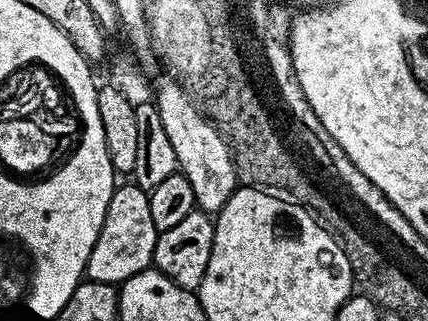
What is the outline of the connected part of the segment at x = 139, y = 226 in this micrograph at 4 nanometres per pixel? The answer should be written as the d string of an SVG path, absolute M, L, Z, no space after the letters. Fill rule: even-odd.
M127 183L112 189L110 206L106 206L106 218L102 222L98 242L94 242L94 250L90 250L86 276L94 282L119 286L152 264L158 233L154 217L150 215L150 198L148 192L136 183Z

